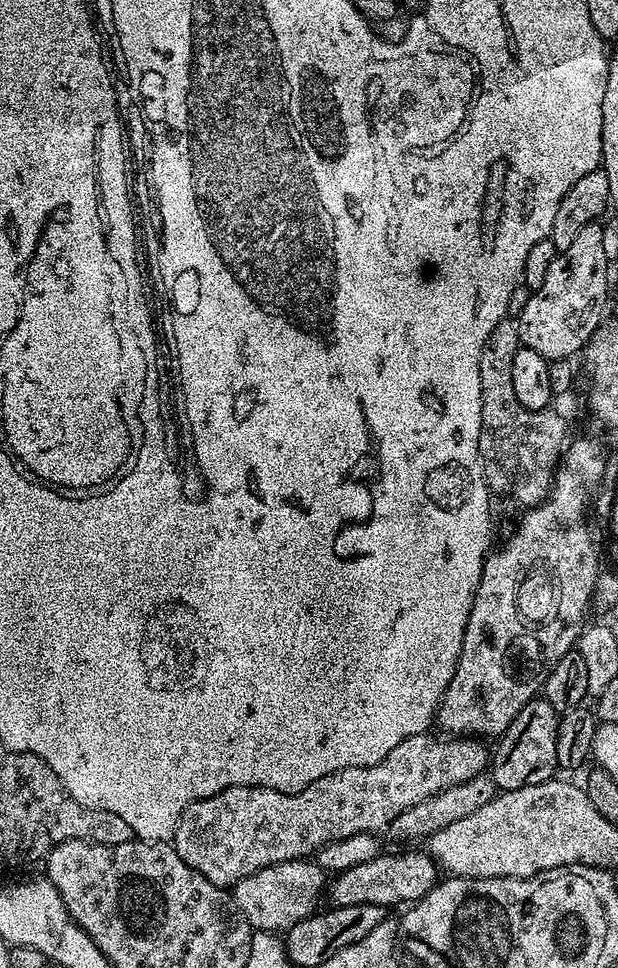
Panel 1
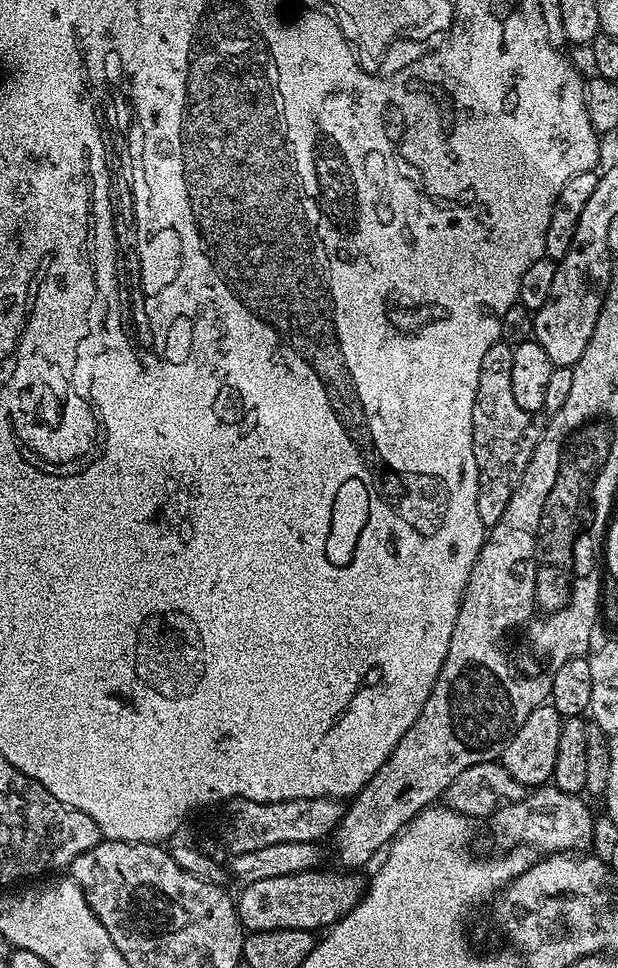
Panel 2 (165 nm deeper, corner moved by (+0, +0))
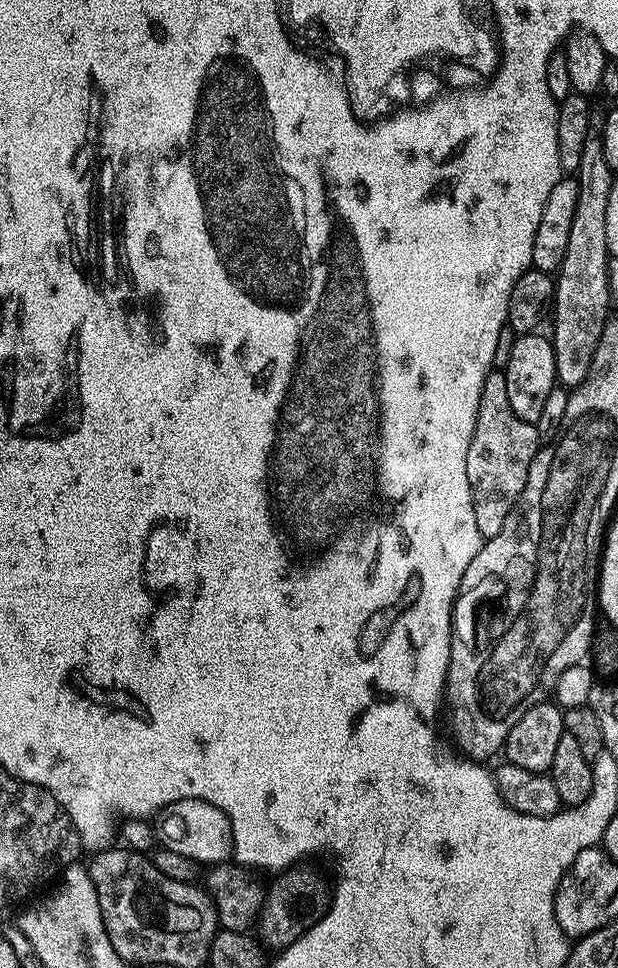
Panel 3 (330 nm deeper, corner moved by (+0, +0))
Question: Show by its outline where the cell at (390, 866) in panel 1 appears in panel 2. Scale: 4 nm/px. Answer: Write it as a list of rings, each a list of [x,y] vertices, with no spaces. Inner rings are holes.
[[[313,870],[310,872],[299,872],[298,874],[286,874],[285,876],[279,876],[278,878],[265,878],[263,882],[250,882],[249,884],[243,885],[239,889],[240,896],[235,897],[236,901],[236,913],[240,919],[240,924],[248,932],[261,932],[262,930],[306,930],[310,933],[315,933],[316,928],[321,930],[327,930],[334,924],[339,924],[340,919],[347,914],[350,910],[354,910],[354,906],[360,904],[361,898],[364,896],[366,891],[366,880],[365,877],[360,877],[361,873],[356,870],[335,870],[336,872],[324,872],[325,870]]]

